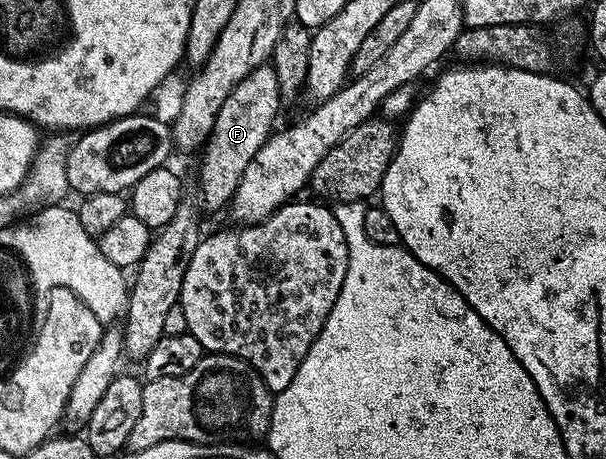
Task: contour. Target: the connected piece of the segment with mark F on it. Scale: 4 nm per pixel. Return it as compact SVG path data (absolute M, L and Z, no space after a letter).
M269 63L255 67L255 71L251 71L251 75L240 81L231 95L227 95L200 154L197 189L201 192L202 206L205 204L209 209L221 209L232 202L239 179L243 179L243 171L247 171L247 163L255 159L255 151L259 151L270 133L274 132L281 104L283 98L279 91L279 79Z

